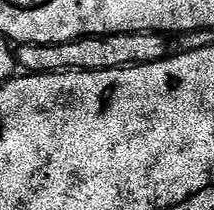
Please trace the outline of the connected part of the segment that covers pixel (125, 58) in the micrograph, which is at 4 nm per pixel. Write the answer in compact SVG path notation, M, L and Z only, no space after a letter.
M154 30L124 34L94 34L61 44L20 45L17 62L28 74L61 74L65 70L120 70L126 66L153 64L168 57L168 39Z

